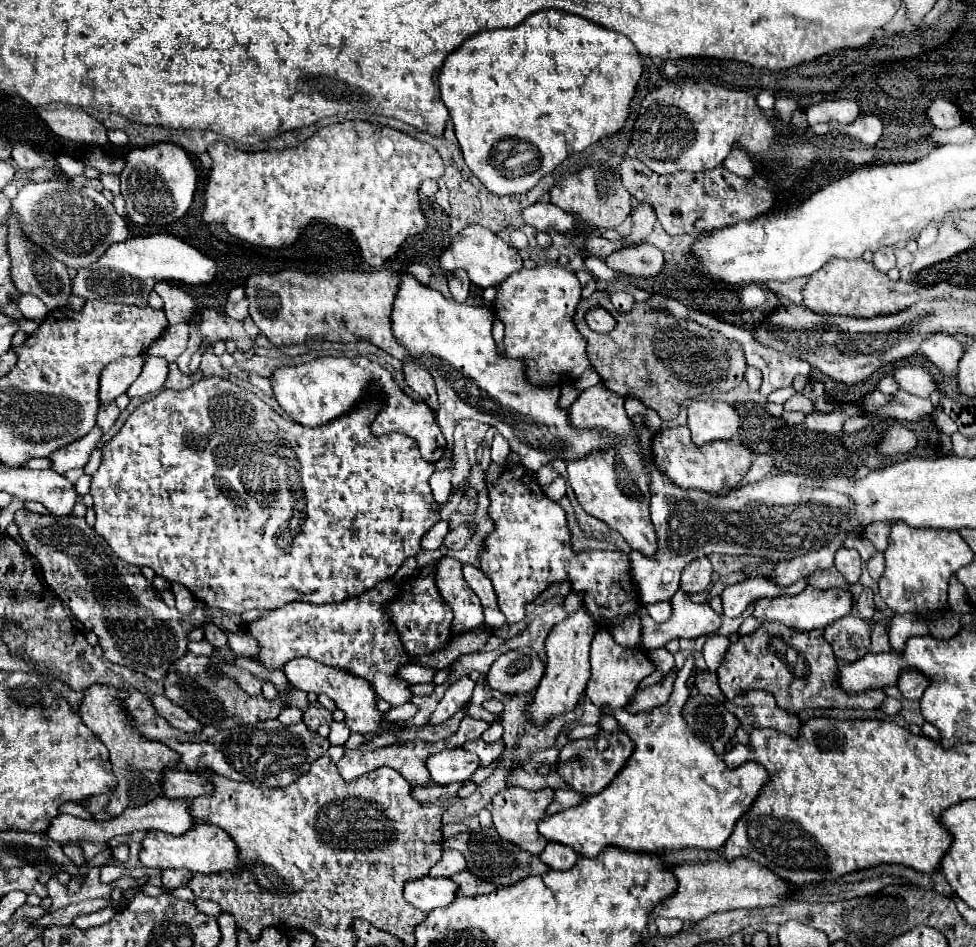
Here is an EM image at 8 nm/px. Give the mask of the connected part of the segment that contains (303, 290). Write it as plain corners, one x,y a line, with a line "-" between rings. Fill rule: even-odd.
283,271
283,273
261,273
251,275
245,283
249,315
261,333
275,345
301,345
311,337
325,335
325,315
335,315
345,321
349,333
359,335
361,339
371,341
389,355
409,361
409,351
405,345
393,337
391,331
391,309
393,299
399,289
399,275
391,271
373,271
373,273
355,273
355,271
337,271
325,275
309,275
303,271

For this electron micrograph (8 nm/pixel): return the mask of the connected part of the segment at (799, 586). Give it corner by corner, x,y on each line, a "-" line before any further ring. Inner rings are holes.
751,577
741,583
729,585
721,593
723,613
730,617
739,617
749,603
761,597
777,597
777,595
793,595
805,589
807,581
801,579
789,587
775,587
767,577

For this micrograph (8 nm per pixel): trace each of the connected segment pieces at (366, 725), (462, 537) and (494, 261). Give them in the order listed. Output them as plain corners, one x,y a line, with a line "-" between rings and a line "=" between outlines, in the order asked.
301,657
301,659
293,659
285,663
285,675
287,679
297,687
303,689
307,693
325,693
329,695
335,703
337,709
345,711
345,723
349,725
351,731
359,731
359,733
381,733
379,729
379,717
383,715
377,707
375,707
375,693
371,691
369,683
361,677
351,677
349,673
343,673
339,669
321,665
309,657
=
459,525
455,529
449,529
449,533
443,539
443,545
447,549
463,549
465,543
469,541
471,533
473,533
473,527
471,525
=
469,225
461,233
457,233
457,237
441,251
439,262
445,272
452,272
456,269
467,271
471,283
475,283
481,289
501,283
505,277
509,277
511,273
523,267
523,259
519,257
517,249
481,225

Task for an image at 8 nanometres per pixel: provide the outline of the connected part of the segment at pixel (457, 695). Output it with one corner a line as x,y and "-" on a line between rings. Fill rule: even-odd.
463,675
461,679
457,679
443,695
443,699
439,701
435,713
431,715
429,723
431,725
439,725
443,721
447,721
455,711
459,711
461,705
469,703
471,701
471,693
473,693
473,687
475,687
475,681
469,677
469,675

